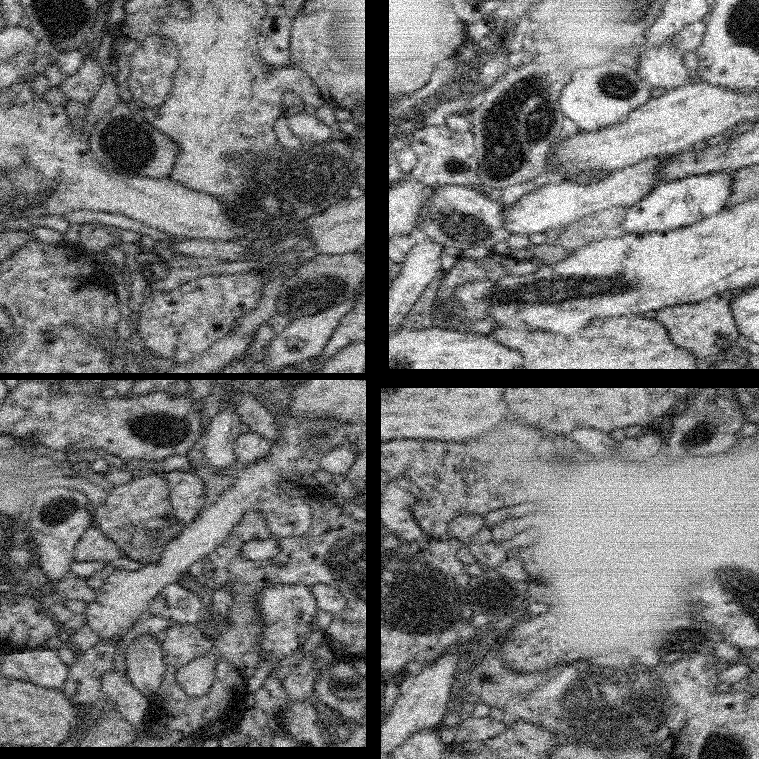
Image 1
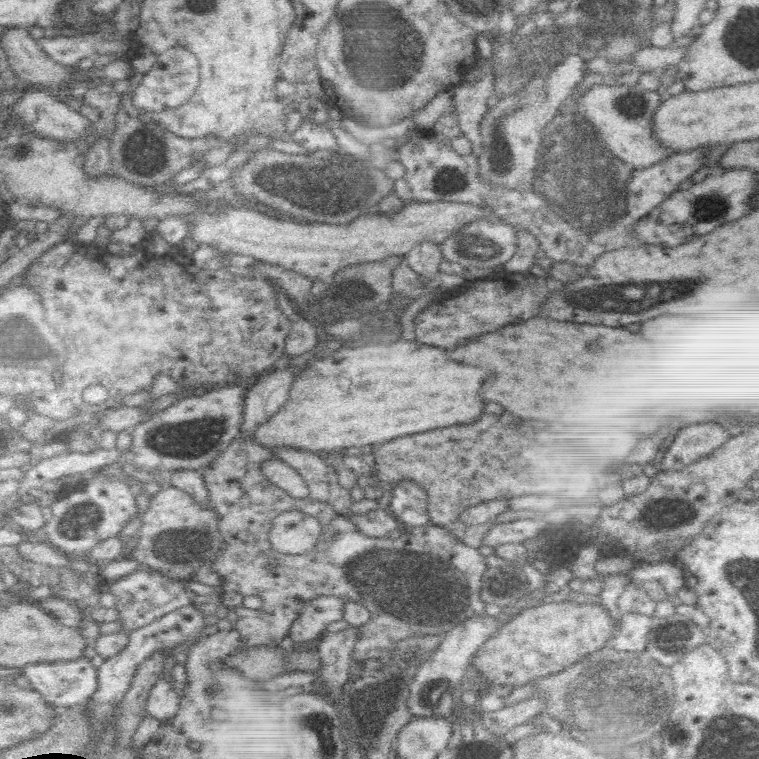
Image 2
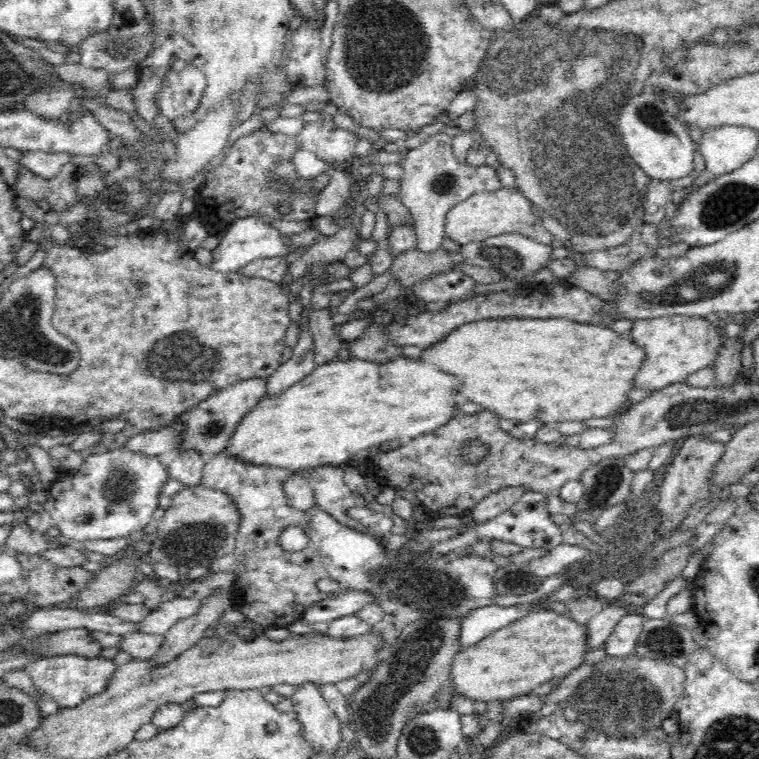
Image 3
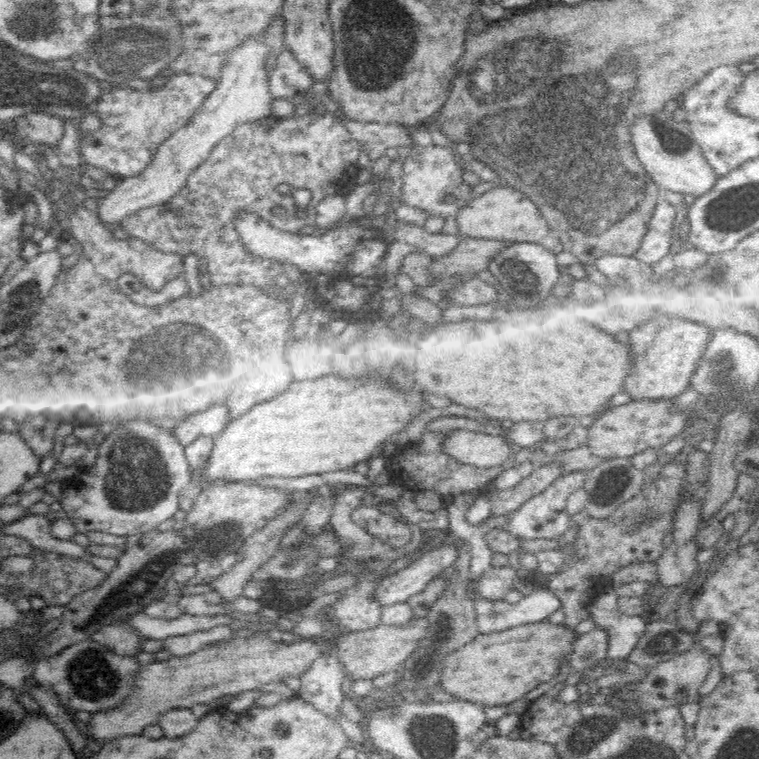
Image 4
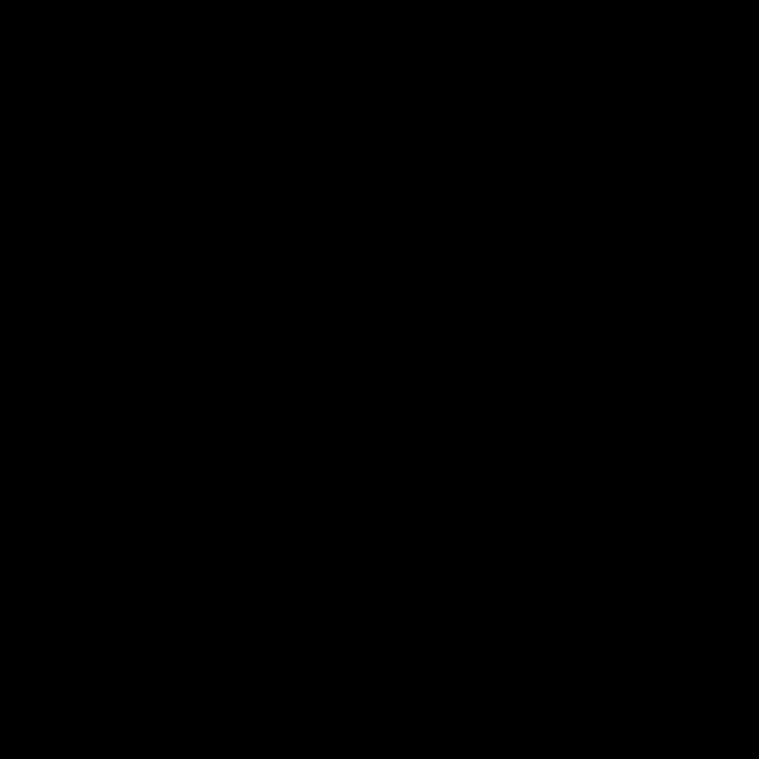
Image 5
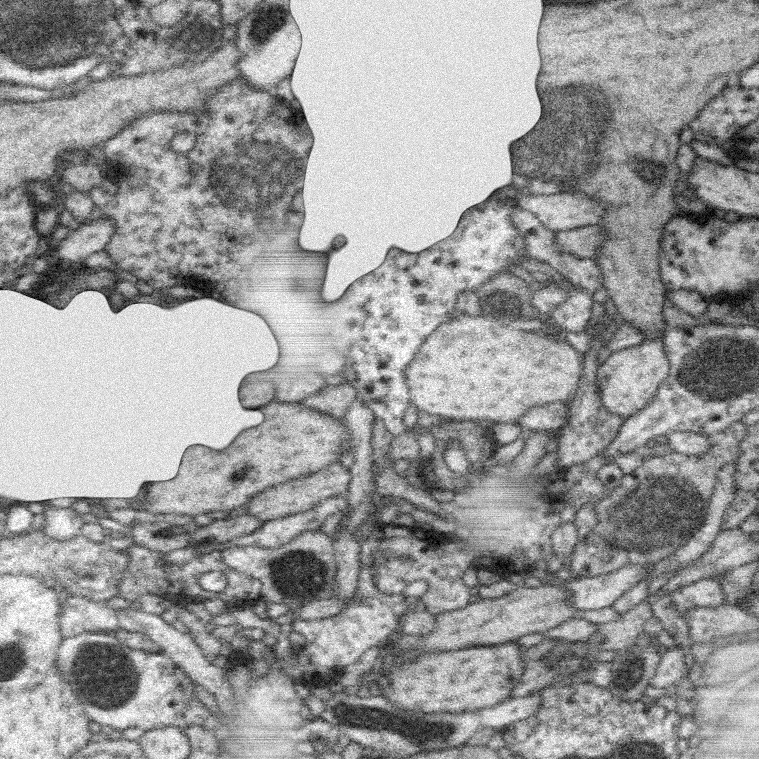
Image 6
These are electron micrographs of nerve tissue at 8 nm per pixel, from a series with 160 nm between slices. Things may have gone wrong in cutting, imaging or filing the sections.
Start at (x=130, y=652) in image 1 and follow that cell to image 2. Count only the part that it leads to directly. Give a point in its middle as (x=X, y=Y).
(x=163, y=702)

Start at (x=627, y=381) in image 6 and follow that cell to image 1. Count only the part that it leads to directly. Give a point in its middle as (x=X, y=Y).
(x=707, y=329)

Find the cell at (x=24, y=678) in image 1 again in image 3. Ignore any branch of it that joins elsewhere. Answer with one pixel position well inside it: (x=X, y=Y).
(x=70, y=679)

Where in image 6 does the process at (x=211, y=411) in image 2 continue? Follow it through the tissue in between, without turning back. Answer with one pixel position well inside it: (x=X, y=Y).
(x=295, y=385)

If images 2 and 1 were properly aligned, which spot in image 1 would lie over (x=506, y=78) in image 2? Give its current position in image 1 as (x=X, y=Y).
(x=515, y=67)

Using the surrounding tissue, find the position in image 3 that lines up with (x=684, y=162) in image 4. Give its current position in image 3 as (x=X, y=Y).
(x=692, y=161)

